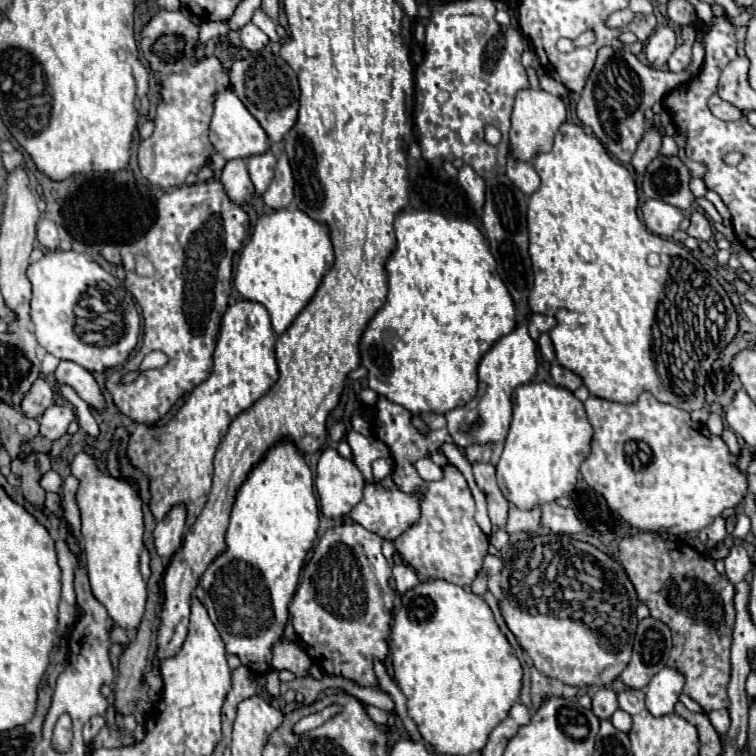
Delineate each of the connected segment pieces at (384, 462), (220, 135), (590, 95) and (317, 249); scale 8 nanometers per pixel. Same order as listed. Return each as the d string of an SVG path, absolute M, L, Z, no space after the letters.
M376 459L372 463L372 475L376 481L382 481L386 475L390 475L394 469L394 461L392 459Z
M230 89L216 95L214 115L210 121L210 143L214 145L214 151L220 153L226 161L248 159L252 155L262 155L270 149L266 131L260 127L260 123L250 115L250 111L244 107L244 103Z
M697 33L692 47L692 62L686 67L684 73L670 73L660 71L654 67L644 65L638 61L636 55L632 55L624 47L600 47L596 65L584 85L584 91L578 101L578 119L584 125L590 125L594 135L600 139L600 143L622 163L630 163L638 143L642 141L646 127L644 127L644 111L660 101L664 93L668 93L672 87L678 87L680 83L688 81L694 73L698 73L704 62L704 45L702 35Z
M272 211L258 219L250 241L242 249L234 285L244 299L266 307L274 331L282 335L296 315L310 303L332 263L332 241L322 223L308 219L302 211Z

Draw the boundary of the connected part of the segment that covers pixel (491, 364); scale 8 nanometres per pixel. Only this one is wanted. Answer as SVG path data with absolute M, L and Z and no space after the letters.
M528 323L516 325L516 329L504 337L500 337L490 351L482 357L478 365L478 393L476 397L460 409L448 411L446 427L452 441L458 447L468 447L472 443L496 443L502 445L508 433L508 425L512 419L512 393L518 385L526 385L536 375L536 341L528 335Z

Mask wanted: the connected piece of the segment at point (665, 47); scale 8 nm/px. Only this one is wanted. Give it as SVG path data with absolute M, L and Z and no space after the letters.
M662 27L658 31L654 31L654 35L648 37L646 41L646 59L648 63L656 65L656 67L662 67L666 65L668 57L672 55L672 51L676 49L676 31L670 29L670 27Z

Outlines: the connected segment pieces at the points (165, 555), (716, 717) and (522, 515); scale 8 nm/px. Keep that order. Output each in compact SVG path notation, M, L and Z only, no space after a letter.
M178 505L174 507L164 521L160 521L154 529L154 545L162 561L172 559L172 555L180 549L182 545L182 535L184 535L184 521L186 521L186 507Z
M728 709L710 711L710 713L708 713L708 717L710 717L710 721L712 721L714 729L724 737L724 735L726 735L726 731L728 731L728 727L730 727L730 713L728 713Z
M510 507L510 517L506 523L508 533L536 533L540 527L540 507L534 507L532 511L520 511L518 507Z

